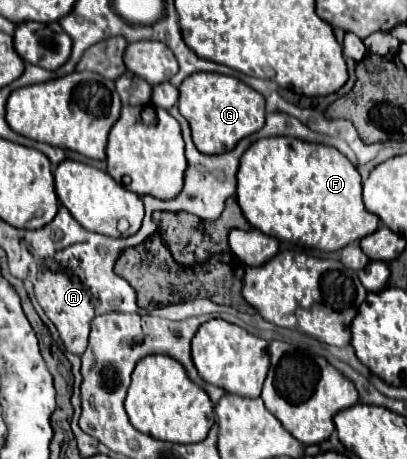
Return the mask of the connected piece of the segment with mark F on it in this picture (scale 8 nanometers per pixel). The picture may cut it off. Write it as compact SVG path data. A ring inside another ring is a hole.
M268 137L252 143L240 159L238 167L238 205L248 223L280 241L318 251L338 251L354 243L378 227L378 217L366 211L362 203L362 179L356 167L334 147L308 143L294 137Z

